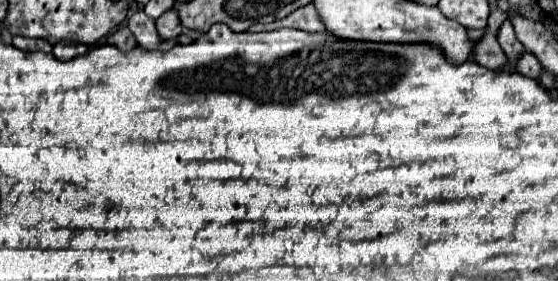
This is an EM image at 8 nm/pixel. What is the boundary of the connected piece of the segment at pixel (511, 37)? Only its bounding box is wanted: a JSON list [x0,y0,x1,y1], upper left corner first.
[497,20,525,72]

